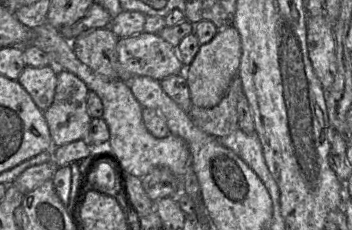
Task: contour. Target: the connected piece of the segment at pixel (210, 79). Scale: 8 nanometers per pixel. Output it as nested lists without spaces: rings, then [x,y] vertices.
[[[233,25],[218,30],[209,43],[200,45],[195,58],[185,69],[192,105],[201,108],[213,108],[219,104],[232,79],[238,74],[240,59],[241,38]]]

